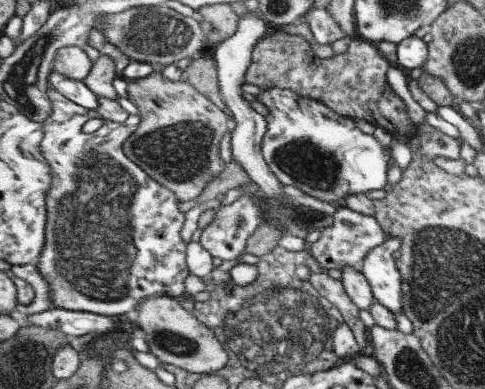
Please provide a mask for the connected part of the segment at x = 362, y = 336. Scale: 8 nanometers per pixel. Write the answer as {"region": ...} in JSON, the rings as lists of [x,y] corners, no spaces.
{"region":[[[312,273],[309,277],[310,283],[318,286],[318,291],[327,300],[333,301],[338,309],[342,310],[342,316],[346,317],[345,323],[348,324],[355,333],[360,347],[368,345],[368,329],[360,319],[360,308],[357,303],[346,292],[342,279],[334,279],[334,276],[325,273]]]}

